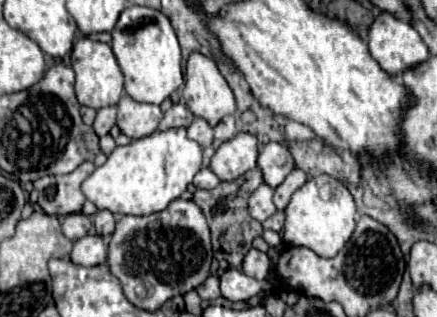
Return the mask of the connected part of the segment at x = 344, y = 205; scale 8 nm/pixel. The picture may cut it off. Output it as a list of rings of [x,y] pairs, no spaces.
[[[320,175],[308,179],[294,195],[286,207],[286,225],[284,225],[284,243],[306,247],[320,257],[334,257],[346,241],[352,237],[356,227],[356,205],[354,197],[346,185],[330,175]]]

